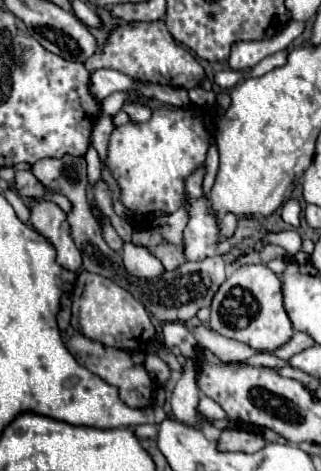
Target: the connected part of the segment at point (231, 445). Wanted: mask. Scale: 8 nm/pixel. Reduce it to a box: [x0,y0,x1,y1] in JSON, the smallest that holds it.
[218,429,266,453]

